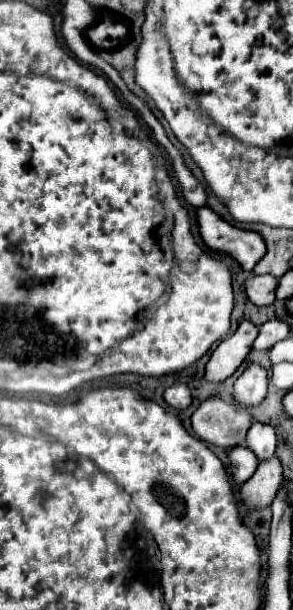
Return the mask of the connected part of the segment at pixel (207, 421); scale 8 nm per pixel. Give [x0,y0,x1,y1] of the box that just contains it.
[191,397,253,449]

